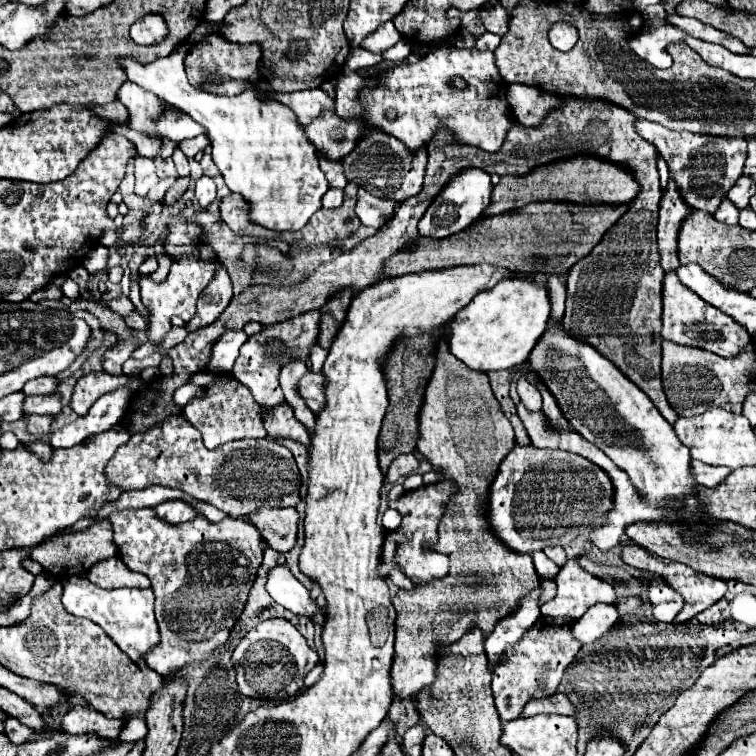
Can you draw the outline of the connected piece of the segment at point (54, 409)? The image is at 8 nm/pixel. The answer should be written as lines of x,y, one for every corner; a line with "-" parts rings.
46,394
46,396
28,396
24,398
24,414
44,414
58,418
62,414
60,396

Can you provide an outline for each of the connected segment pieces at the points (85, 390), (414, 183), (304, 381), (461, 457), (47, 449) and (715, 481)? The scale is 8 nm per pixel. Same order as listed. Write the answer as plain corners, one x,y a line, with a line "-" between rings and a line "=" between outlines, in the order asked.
104,372
86,374
86,376
82,376
82,378
74,384
70,408
72,408
76,414
84,416
84,414
90,410
92,402
96,402
102,394
116,390
116,386
118,386
118,388
120,388
120,386
130,386
132,390
136,390
136,386
140,386
140,382
134,380
134,378
128,378
128,376
124,376
124,374
118,376
118,378
114,378
114,376
110,376
110,374
104,374
=
370,128
366,130
366,136
358,142
358,146
342,160
342,164
346,178
364,186
366,190
370,190
370,194
394,202
404,202
410,196
420,194
420,186
424,182
424,170
426,170
426,154
408,156
402,142
376,128
=
306,372
300,382
298,382
298,392
300,392
300,398
306,402
306,406
316,414
322,410
324,406
324,376
322,374
316,374
316,372
=
440,340
438,344
436,358
438,362
426,386
426,398
420,412
418,452
424,456
426,462
430,462
432,470
440,470
442,476
438,482
450,480
456,484
456,494
452,494
440,518
436,546
432,546
432,550
450,558
450,570
448,570
448,578
442,578
424,586
416,586
412,592
398,590
396,596
392,598
398,618
396,618
396,642
394,642
396,652
394,652
394,664
392,664
390,676
392,676
394,694
400,698
414,696
436,678
436,650
440,646
448,646
460,640
472,628
480,628
484,634
490,634
500,618
512,614
518,598
532,592
540,582
534,570
532,558
528,554
506,552
502,560
502,576
482,574
482,542
496,542
496,538
492,538
492,530
488,530
488,522
484,522
484,502
488,502
488,490
492,486
492,478
496,478
496,470
504,460
504,454
508,454
508,450
516,446
514,430
510,420
502,414
498,400
494,398
490,380
486,374
470,370
468,366
464,366
464,362
454,358
448,352
448,346
444,340
=
36,440
32,444
28,444
28,450
32,454
36,454
36,458
40,458
42,462
48,462
48,458
52,458
52,446
46,440
=
692,460
692,474
698,484
712,488
712,486
718,486
730,474
730,470
726,470
724,466
708,466
704,462

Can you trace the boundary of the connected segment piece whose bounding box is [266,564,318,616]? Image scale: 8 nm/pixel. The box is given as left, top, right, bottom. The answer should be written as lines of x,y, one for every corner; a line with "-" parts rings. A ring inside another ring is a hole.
276,564
268,570
266,580
268,594
286,610
300,616
316,616
316,604
310,598
310,592
292,576
288,564

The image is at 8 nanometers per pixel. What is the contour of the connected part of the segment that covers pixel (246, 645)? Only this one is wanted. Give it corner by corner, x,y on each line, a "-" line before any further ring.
272,618
252,628
232,654
240,692
264,700
290,698
302,690
304,676
318,664
318,654
306,644
306,638
284,618

